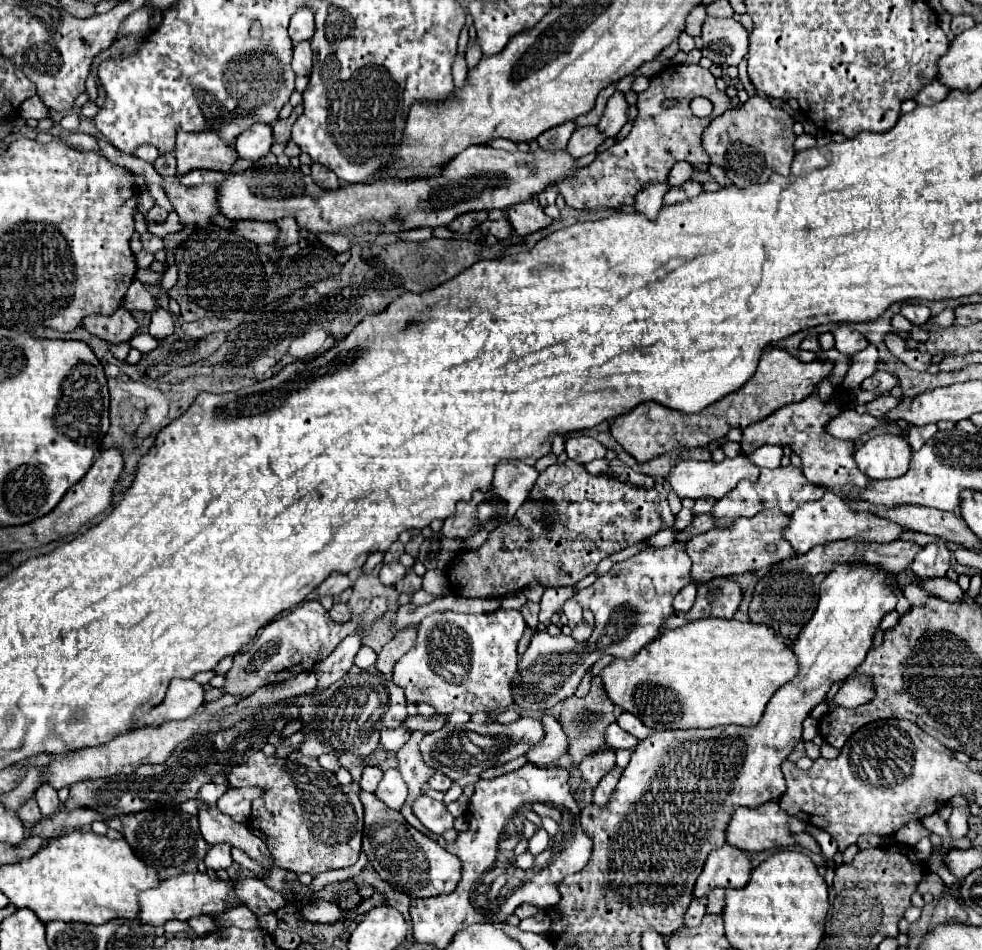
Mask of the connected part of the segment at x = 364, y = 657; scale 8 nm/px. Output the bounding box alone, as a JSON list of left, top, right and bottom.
[355,645,377,669]

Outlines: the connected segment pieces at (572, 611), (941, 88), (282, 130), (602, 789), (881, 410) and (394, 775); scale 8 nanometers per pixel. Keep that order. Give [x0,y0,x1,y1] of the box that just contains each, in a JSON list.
[[563,599,583,625],[915,81,949,105],[273,105,303,143],[593,765,623,807],[865,395,901,417],[375,769,407,811]]

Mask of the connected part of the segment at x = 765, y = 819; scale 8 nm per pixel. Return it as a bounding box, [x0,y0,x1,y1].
[727,801,797,851]

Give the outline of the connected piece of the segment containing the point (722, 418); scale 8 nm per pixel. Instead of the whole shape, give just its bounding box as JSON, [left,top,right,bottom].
[611,349,833,461]

